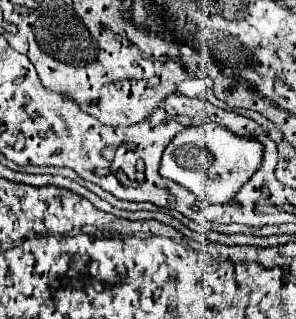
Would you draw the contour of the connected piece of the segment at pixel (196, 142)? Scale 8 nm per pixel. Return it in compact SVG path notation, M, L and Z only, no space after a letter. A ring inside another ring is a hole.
M204 123L200 127L192 125L178 133L164 149L160 175L182 185L204 203L224 205L260 169L262 157L264 147L260 141L242 139L216 123Z

